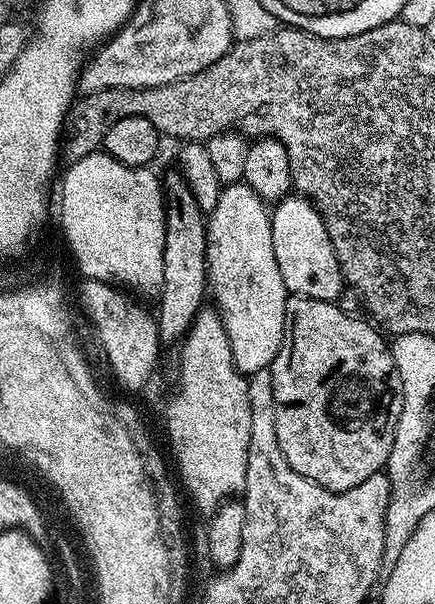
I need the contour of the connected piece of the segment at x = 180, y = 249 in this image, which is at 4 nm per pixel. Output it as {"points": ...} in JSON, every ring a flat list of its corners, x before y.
{"points":[[180,173,164,176,165,196,165,248,163,249,163,285,159,292,161,308,155,311,157,331,162,344,176,344,184,339,189,326,203,309,201,303,207,299,209,274,207,273,207,222,206,212,201,212,202,204,191,193,185,176]]}

